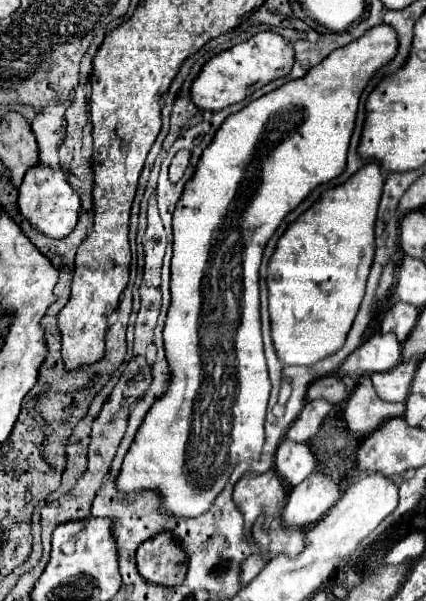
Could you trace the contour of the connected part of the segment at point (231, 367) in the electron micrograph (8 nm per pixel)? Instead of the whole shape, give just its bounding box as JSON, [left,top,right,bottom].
[116,25,396,519]

